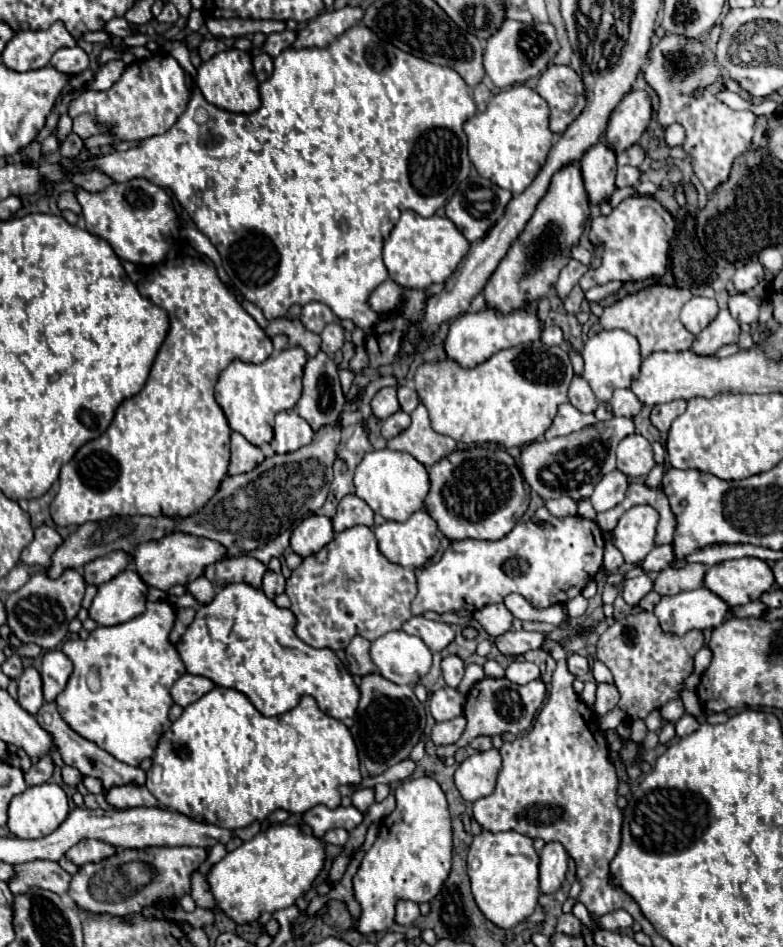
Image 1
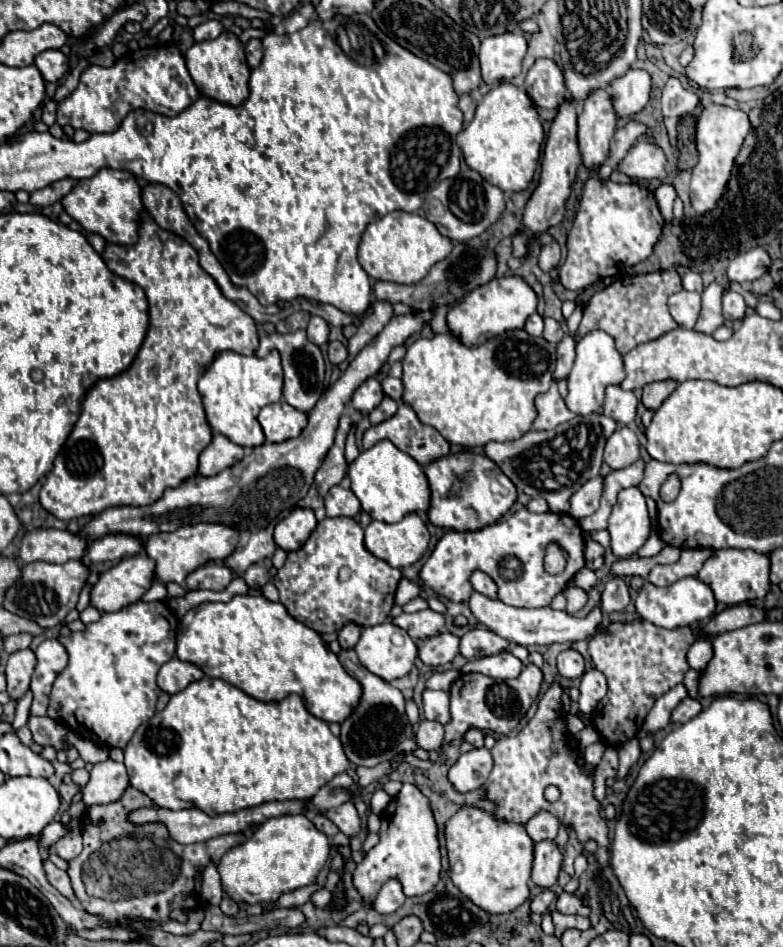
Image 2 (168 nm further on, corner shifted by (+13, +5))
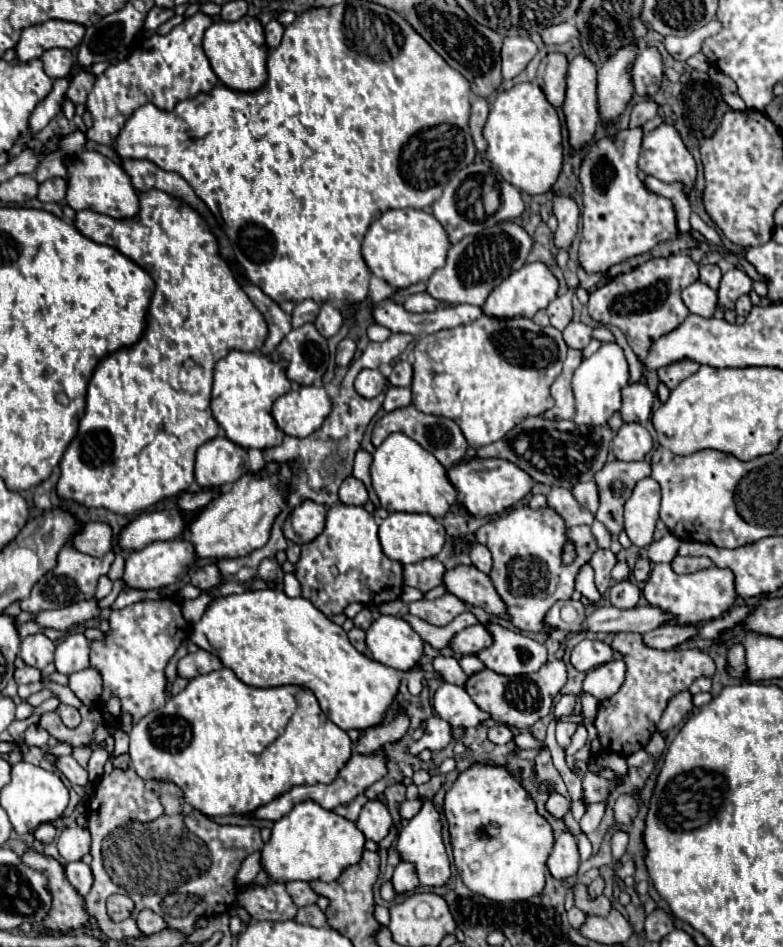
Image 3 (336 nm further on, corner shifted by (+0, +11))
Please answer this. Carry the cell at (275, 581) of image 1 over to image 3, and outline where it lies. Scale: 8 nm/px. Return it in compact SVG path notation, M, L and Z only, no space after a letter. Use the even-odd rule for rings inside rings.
M265 559L259 565L259 577L263 581L275 581L275 585L279 587L281 581L283 581L283 571L281 571L279 563L275 563L273 559Z

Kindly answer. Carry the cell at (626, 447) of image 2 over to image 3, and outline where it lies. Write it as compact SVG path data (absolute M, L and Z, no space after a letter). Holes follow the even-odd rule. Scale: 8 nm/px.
M623 423L611 449L621 461L641 461L653 449L653 439L641 423Z

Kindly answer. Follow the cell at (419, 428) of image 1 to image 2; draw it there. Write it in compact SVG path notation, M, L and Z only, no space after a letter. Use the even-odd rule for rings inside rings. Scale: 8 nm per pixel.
M400 403L400 407L398 407L398 411L396 411L394 417L386 419L386 421L382 421L382 423L378 423L378 425L372 425L372 427L364 433L362 445L364 445L364 449L370 449L372 445L376 445L376 443L382 441L382 439L392 441L400 451L404 451L404 453L408 453L410 457L414 457L422 467L424 467L424 465L430 465L430 463L436 461L438 457L446 457L446 455L450 453L450 443L448 443L434 427L420 423L418 417L416 417L416 413L412 411L412 407L408 407L406 403Z

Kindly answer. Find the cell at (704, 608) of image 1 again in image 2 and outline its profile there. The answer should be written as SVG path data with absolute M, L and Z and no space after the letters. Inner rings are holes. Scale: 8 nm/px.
M684 577L682 581L676 581L670 587L656 587L654 583L646 581L636 597L638 615L644 621L650 621L650 623L664 627L664 629L676 629L676 627L700 623L700 621L712 617L714 609L716 609L714 593L712 593L710 585L706 585L698 577Z

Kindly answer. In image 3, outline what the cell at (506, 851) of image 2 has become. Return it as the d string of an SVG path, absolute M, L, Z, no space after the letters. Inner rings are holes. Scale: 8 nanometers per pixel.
M473 765L463 771L445 795L453 859L471 891L497 903L525 901L545 887L547 857L553 849L553 829L535 811L529 793L503 767Z

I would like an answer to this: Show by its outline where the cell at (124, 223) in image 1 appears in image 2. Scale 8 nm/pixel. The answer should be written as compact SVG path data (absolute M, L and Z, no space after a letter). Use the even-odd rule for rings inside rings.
M100 169L94 177L80 179L60 203L64 211L72 219L76 219L86 231L102 235L108 243L132 245L134 241L138 241L142 189L130 171Z

